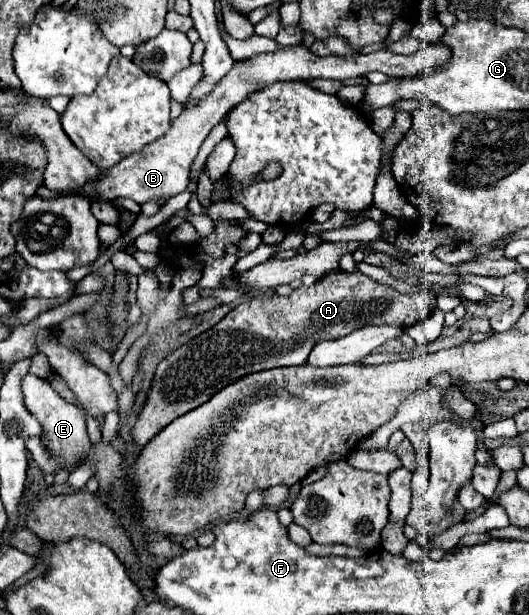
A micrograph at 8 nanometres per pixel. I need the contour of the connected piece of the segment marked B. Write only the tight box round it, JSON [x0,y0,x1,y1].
[80,44,448,204]

